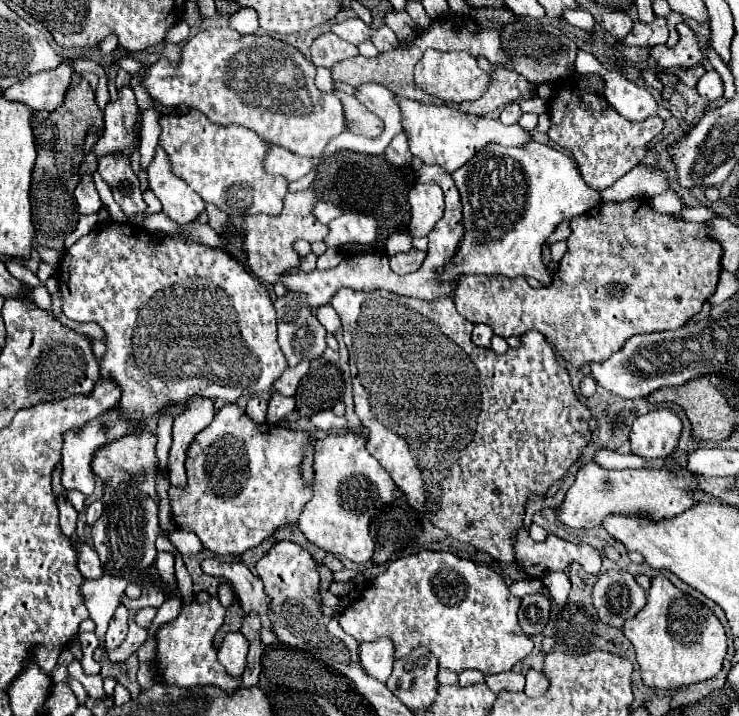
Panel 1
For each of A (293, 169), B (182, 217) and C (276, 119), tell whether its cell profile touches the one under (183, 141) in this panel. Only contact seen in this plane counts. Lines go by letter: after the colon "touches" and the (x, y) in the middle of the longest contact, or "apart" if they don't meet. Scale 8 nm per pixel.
A: touches (267, 171)
B: touches (179, 177)
C: touches (228, 124)

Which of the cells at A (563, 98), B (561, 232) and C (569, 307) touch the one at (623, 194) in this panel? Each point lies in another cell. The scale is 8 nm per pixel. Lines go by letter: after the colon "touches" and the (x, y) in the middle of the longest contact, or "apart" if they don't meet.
A: touches (618, 178)
B: apart
C: touches (624, 201)

